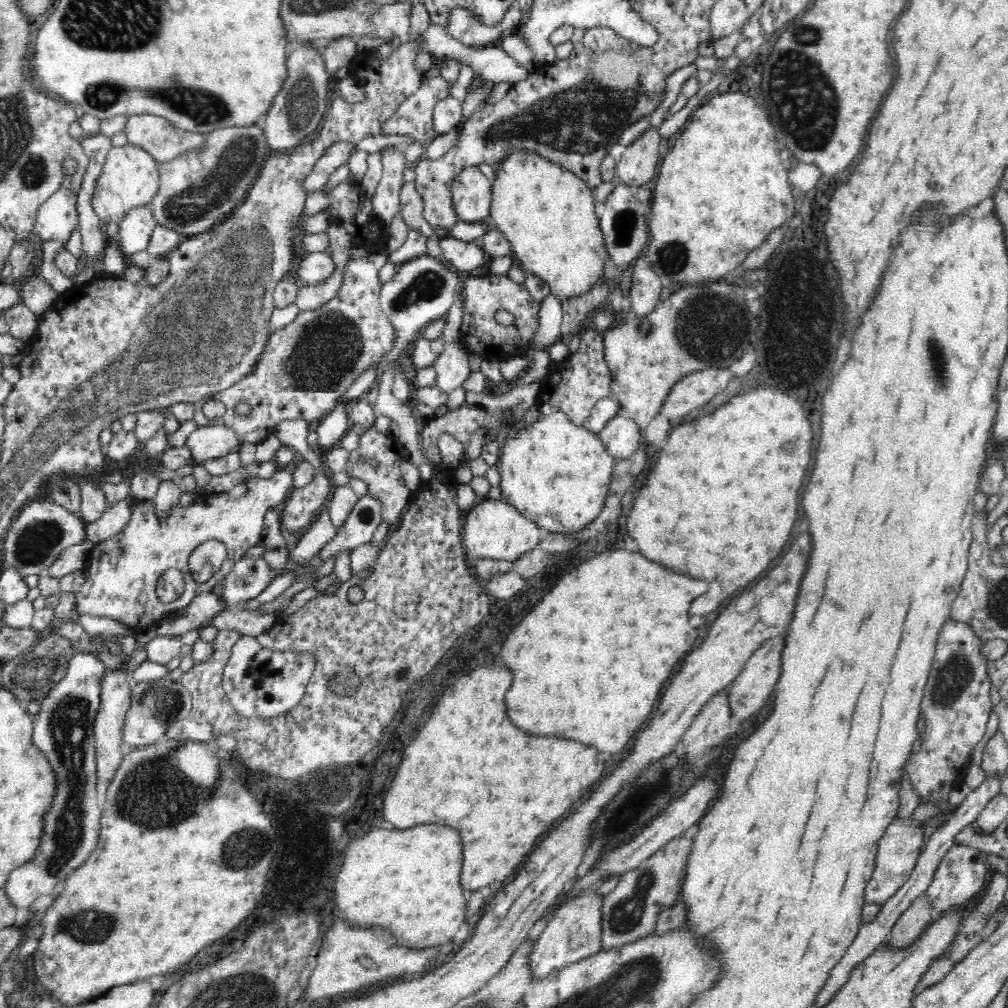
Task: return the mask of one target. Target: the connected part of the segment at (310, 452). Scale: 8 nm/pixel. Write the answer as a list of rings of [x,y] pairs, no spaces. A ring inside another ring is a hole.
[[[304,419],[284,420],[278,424],[274,433],[282,445],[294,450],[300,459],[310,462],[316,475],[329,476],[331,470],[326,464],[325,456],[308,443],[311,428],[313,425]]]

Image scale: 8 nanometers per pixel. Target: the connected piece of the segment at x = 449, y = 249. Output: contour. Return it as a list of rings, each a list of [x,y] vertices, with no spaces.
[[[448,237],[438,241],[442,254],[446,256],[446,259],[450,259],[454,267],[460,270],[471,271],[480,268],[489,261],[488,254],[484,252],[478,242],[467,243]]]

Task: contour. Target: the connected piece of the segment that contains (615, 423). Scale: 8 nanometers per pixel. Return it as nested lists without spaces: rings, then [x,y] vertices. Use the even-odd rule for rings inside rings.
[[[621,411],[616,413],[597,434],[606,452],[617,461],[627,459],[640,448],[640,425]]]

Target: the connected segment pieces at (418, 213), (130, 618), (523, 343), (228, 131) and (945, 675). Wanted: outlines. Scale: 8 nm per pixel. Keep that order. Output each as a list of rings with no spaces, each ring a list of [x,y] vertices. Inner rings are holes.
[[[404,181],[402,183],[399,190],[399,203],[401,206],[400,212],[411,229],[420,231],[425,238],[436,240],[434,230],[424,222],[424,217],[422,217],[422,197],[415,189],[414,182]]]
[[[295,465],[278,469],[270,478],[256,478],[254,474],[230,490],[221,493],[212,493],[204,502],[194,503],[188,508],[172,507],[160,517],[153,499],[136,499],[130,497],[130,520],[112,536],[102,539],[93,545],[87,560],[88,568],[83,570],[86,580],[74,590],[76,612],[90,614],[92,617],[108,617],[114,621],[126,624],[133,630],[147,629],[150,625],[166,618],[170,612],[188,606],[192,599],[202,592],[210,592],[218,586],[223,576],[232,569],[234,562],[240,560],[248,548],[259,544],[268,512],[274,512],[277,506],[286,499],[292,488],[292,475]],[[206,540],[220,540],[226,545],[228,556],[218,572],[214,572],[206,582],[196,582],[190,574],[188,561],[194,549]],[[170,569],[178,569],[183,576],[184,585],[182,594],[174,600],[163,601],[156,594],[156,585],[162,574]]]
[[[488,274],[483,277],[466,277],[457,282],[457,294],[461,298],[462,324],[460,342],[469,353],[487,359],[505,359],[509,355],[524,352],[534,338],[539,326],[541,301],[534,300],[528,289],[516,284],[507,275]],[[507,310],[513,314],[513,322],[504,326],[496,322],[496,314]]]
[[[258,124],[246,126],[226,126],[209,132],[206,148],[200,154],[175,156],[172,161],[160,165],[160,182],[156,194],[148,203],[158,224],[162,224],[185,238],[202,232],[208,232],[222,222],[244,200],[247,190],[259,174],[259,168],[270,156],[270,149],[264,130]]]
[[[944,623],[939,632],[933,663],[928,676],[928,682],[920,706],[921,715],[924,716],[926,729],[920,734],[921,748],[913,754],[905,766],[905,776],[911,787],[920,796],[920,802],[934,804],[938,808],[938,814],[928,820],[928,824],[922,822],[922,826],[944,825],[950,816],[954,815],[956,808],[950,804],[950,792],[963,783],[965,769],[970,765],[970,755],[974,746],[984,740],[986,723],[988,722],[992,700],[990,698],[991,680],[987,677],[986,663],[988,659],[982,655],[982,640],[976,639],[974,634],[962,623]]]

